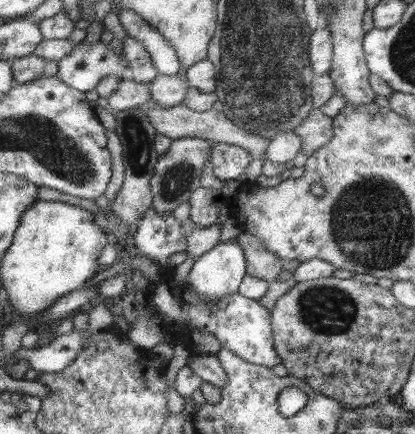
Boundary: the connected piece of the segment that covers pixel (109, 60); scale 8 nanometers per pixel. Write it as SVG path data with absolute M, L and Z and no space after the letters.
M100 40L77 47L75 53L64 57L58 62L58 66L59 71L57 76L61 78L61 81L72 86L73 89L81 90L83 93L94 89L105 76L114 75L121 80L126 78L128 71L128 63L125 56L123 54L117 55L117 53L113 53L111 47L108 44L101 43Z

